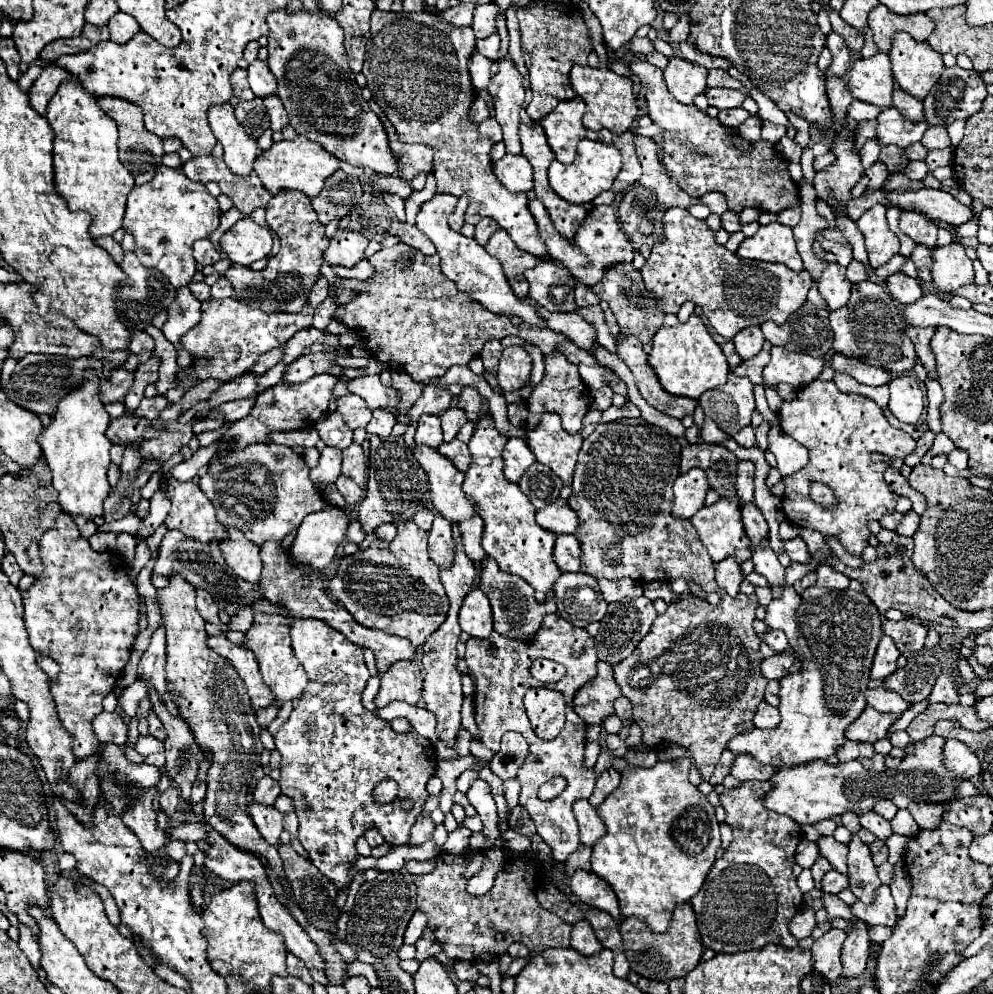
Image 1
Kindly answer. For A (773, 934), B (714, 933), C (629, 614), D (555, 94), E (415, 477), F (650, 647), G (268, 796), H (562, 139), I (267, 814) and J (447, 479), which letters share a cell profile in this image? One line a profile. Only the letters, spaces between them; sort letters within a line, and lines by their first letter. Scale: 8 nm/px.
A B
C
D
E
F
G
H
I
J

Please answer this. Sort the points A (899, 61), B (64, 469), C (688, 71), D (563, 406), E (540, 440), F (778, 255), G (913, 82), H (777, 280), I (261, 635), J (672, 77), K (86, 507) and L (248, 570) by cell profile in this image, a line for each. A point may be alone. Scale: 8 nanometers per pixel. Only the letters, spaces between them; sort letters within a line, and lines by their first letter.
A G
B K
C J
D
E
F
H
I
L

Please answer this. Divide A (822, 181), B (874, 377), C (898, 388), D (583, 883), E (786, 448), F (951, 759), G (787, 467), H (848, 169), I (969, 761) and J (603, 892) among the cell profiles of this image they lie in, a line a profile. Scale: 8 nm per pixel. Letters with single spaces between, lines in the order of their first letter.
A H
B
C
D J
E G
F I

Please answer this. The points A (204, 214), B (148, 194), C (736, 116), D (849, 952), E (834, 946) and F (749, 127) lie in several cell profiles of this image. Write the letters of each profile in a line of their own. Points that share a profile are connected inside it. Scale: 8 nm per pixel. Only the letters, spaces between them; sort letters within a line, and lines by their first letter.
A B
C
D
E
F

